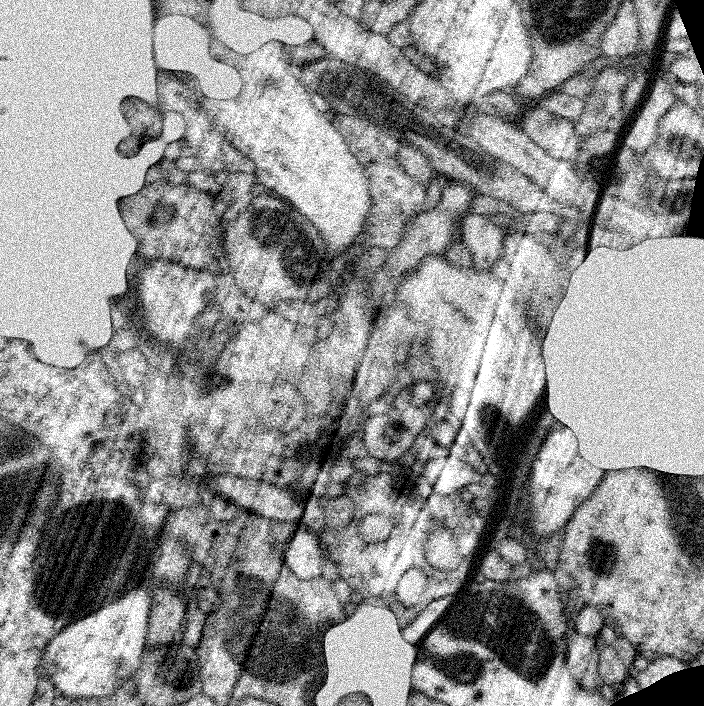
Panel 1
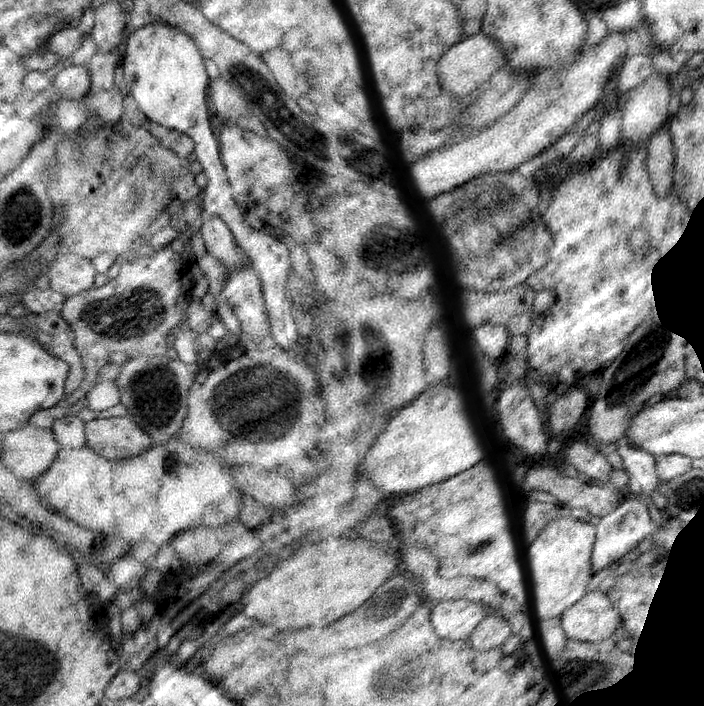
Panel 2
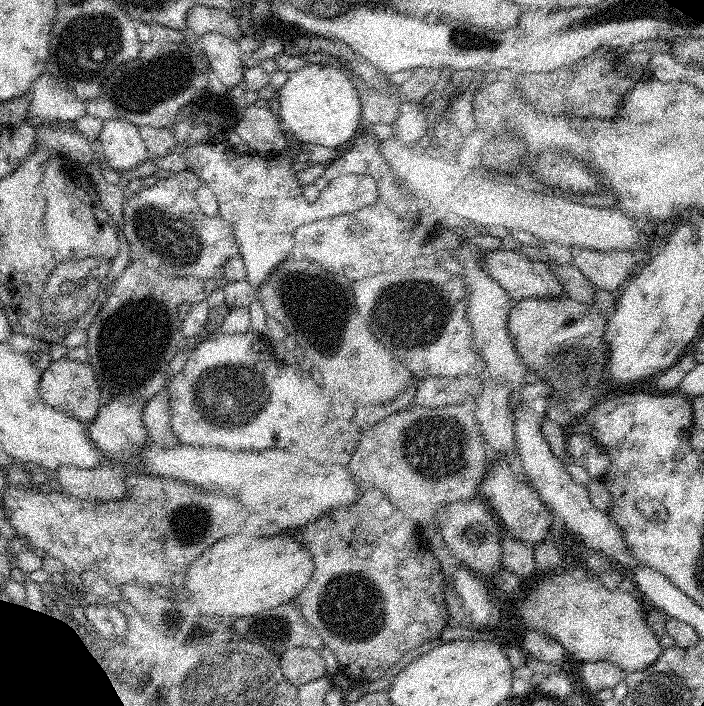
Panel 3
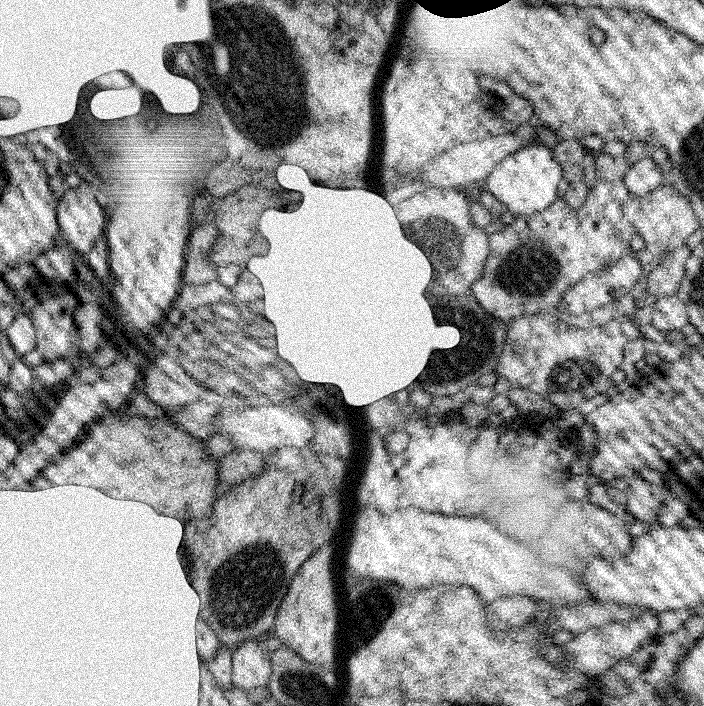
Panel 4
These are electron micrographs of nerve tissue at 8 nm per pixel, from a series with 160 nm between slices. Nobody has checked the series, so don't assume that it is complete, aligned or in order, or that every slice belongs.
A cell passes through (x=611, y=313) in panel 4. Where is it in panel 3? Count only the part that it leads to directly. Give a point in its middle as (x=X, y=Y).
(x=258, y=199)

